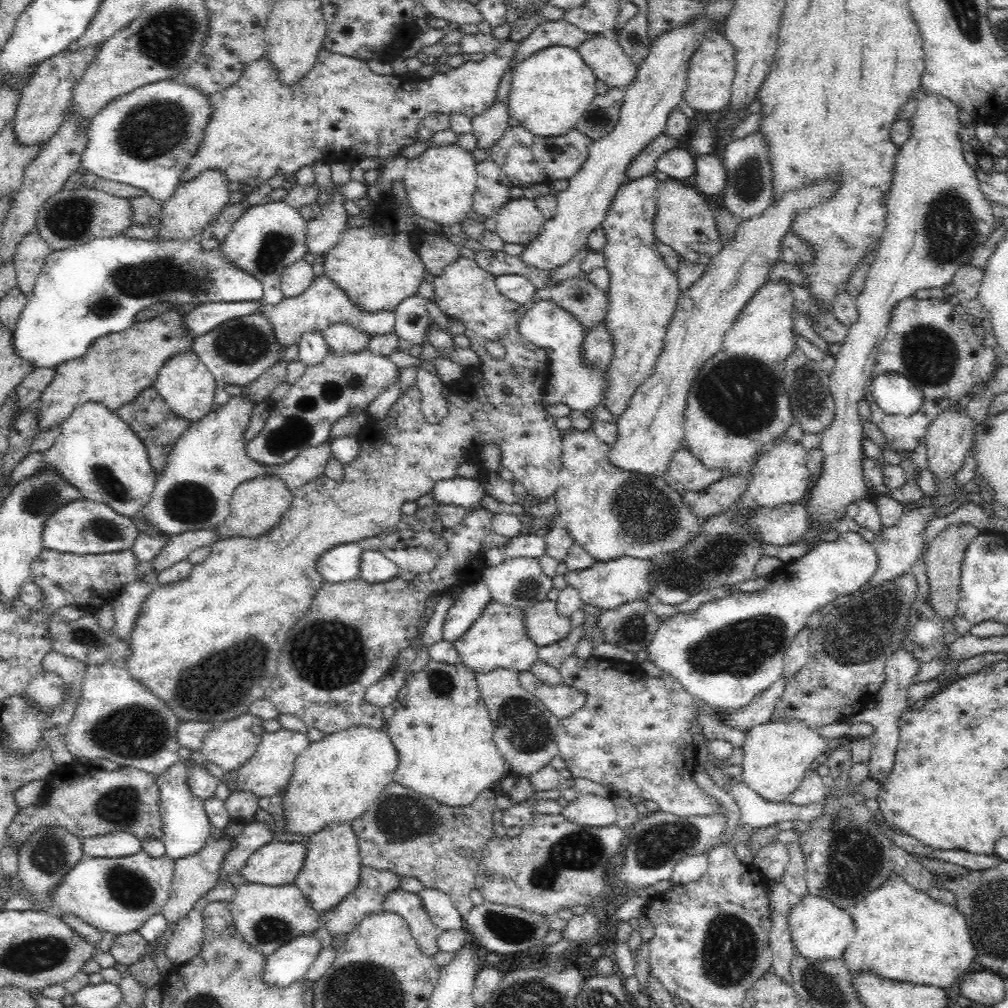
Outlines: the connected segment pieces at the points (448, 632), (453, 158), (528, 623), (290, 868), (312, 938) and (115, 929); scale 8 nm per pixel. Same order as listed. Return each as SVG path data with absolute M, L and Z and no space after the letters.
M482 580L463 588L457 600L448 602L442 627L443 639L448 642L459 639L474 624L491 600L488 587Z
M455 144L430 147L420 156L407 160L403 176L408 203L416 216L428 218L440 224L460 224L472 210L477 182L476 161L471 152Z
M554 601L539 602L523 610L524 624L530 640L538 646L554 644L568 636L570 621L557 611Z
M272 840L242 866L236 880L250 884L292 885L306 858L306 843Z
M315 933L290 940L271 956L266 957L263 979L267 986L286 988L300 980L321 952L321 941Z
M123 830L83 838L81 841L84 858L62 878L62 884L58 884L58 888L50 896L50 904L44 910L39 910L40 913L60 918L64 914L72 914L96 928L101 934L110 933L116 937L137 932L152 916L161 913L171 891L174 860L170 860L165 854L160 858L148 856L141 850L141 840Z

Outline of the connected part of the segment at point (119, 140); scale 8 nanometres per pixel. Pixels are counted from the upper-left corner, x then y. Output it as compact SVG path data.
M170 79L145 84L132 92L117 96L93 116L87 128L88 138L86 148L82 151L80 166L104 180L141 188L154 201L166 203L174 195L179 174L186 170L202 142L204 129L211 115L209 98L210 96L191 86Z

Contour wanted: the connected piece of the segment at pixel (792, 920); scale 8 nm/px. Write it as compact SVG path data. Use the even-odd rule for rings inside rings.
M809 893L807 896L793 900L789 914L789 926L795 951L812 963L843 959L844 952L848 944L853 942L855 935L854 921L850 917L850 911L844 911L832 905L830 900L812 896Z

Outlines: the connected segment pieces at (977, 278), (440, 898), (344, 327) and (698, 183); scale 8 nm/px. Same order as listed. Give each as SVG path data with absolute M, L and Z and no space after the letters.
M968 263L961 266L952 279L954 294L959 304L964 306L968 314L972 314L979 320L989 316L988 311L979 301L979 288L983 281L983 274L984 270Z
M424 887L419 896L422 898L424 909L439 931L465 928L464 919L455 908L454 902L448 894Z
M343 322L327 326L322 332L329 350L342 356L346 352L367 350L371 336Z
M695 155L696 172L691 182L698 192L712 196L720 194L727 183L726 169L717 155Z

